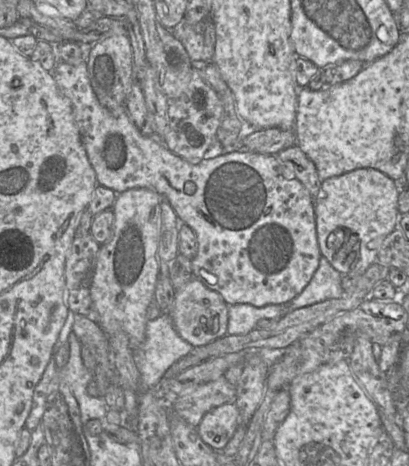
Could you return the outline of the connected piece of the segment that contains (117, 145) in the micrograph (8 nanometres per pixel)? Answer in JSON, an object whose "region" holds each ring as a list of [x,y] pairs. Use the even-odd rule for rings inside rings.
{"region":[[[86,60],[79,63],[59,62],[55,65],[51,74],[59,92],[70,103],[78,135],[86,157],[95,172],[97,185],[108,187],[117,194],[132,188],[151,189],[168,200],[180,221],[193,229],[198,242],[197,254],[191,260],[192,272],[195,278],[199,279],[199,274],[202,275],[203,269],[209,274],[215,275],[217,277],[216,283],[208,283],[206,286],[219,293],[228,306],[234,304],[250,304],[255,307],[263,307],[269,304],[287,305],[303,291],[317,270],[322,257],[316,231],[315,199],[304,185],[293,174],[288,172],[277,155],[260,154],[247,150],[224,151],[219,156],[203,159],[197,164],[192,164],[170,151],[157,137],[144,136],[130,119],[126,109],[112,112],[105,108],[99,102],[91,86]]]}

